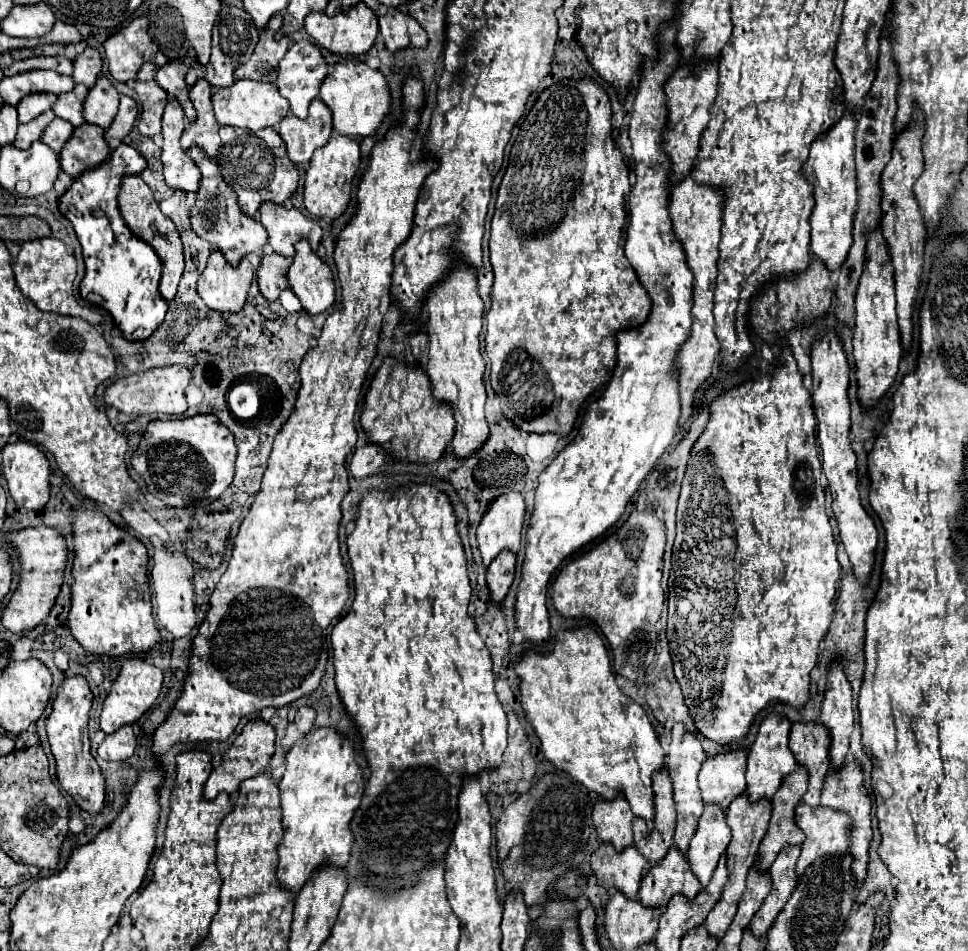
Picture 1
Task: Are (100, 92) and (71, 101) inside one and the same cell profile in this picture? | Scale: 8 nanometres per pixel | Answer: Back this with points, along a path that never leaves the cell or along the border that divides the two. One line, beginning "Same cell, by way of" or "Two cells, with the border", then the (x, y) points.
Two cells, with the border (85, 123), (85, 118), (83, 115), (83, 105), (87, 93), (89, 92), (89, 89)

